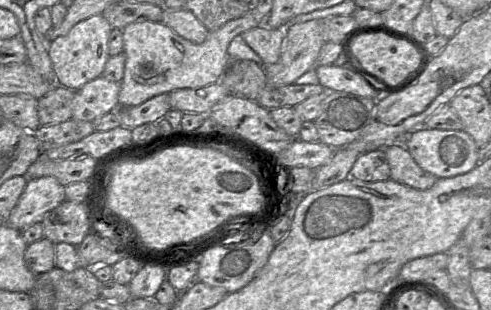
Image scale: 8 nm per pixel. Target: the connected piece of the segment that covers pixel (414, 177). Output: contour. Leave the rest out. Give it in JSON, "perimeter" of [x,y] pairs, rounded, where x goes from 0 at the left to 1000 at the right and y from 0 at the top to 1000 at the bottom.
{"perimeter":[[[819,461],[776,481],[784,481],[788,500],[794,577],[853,613],[876,610],[894,577],[862,548]]]}

